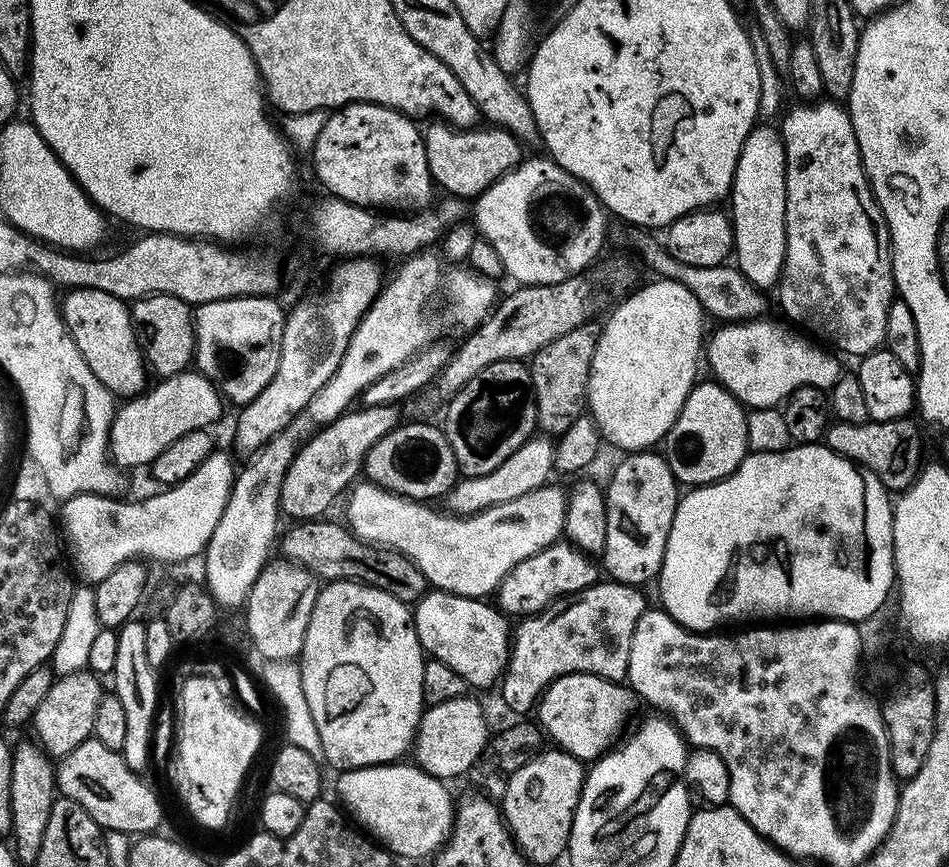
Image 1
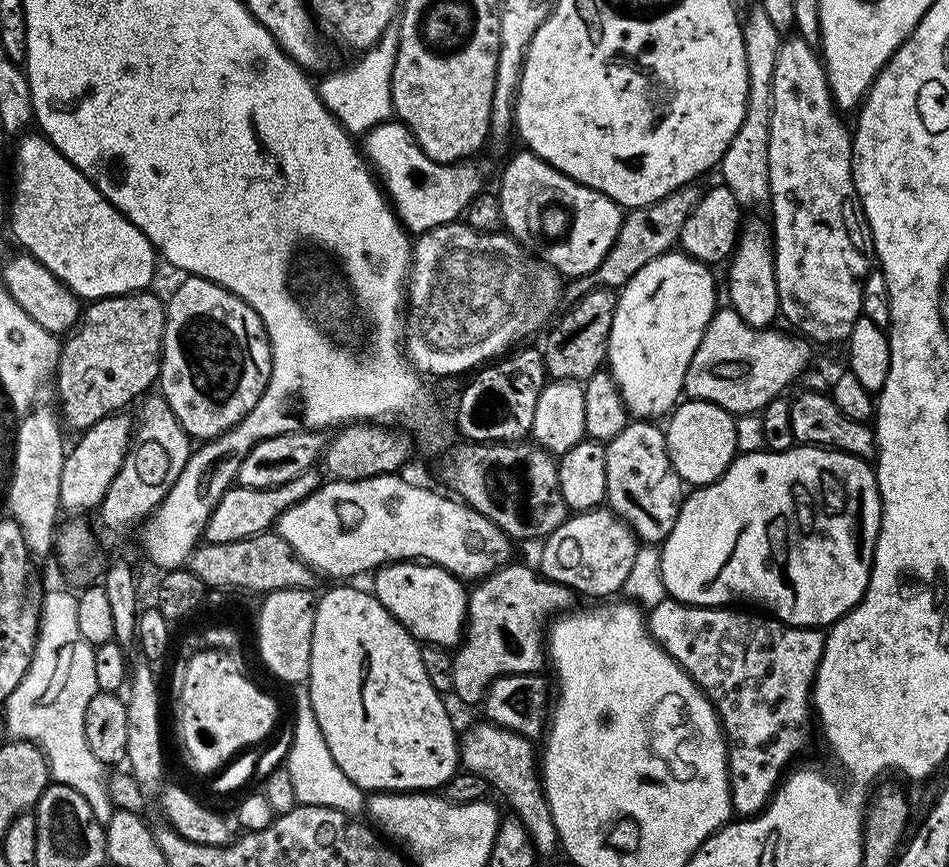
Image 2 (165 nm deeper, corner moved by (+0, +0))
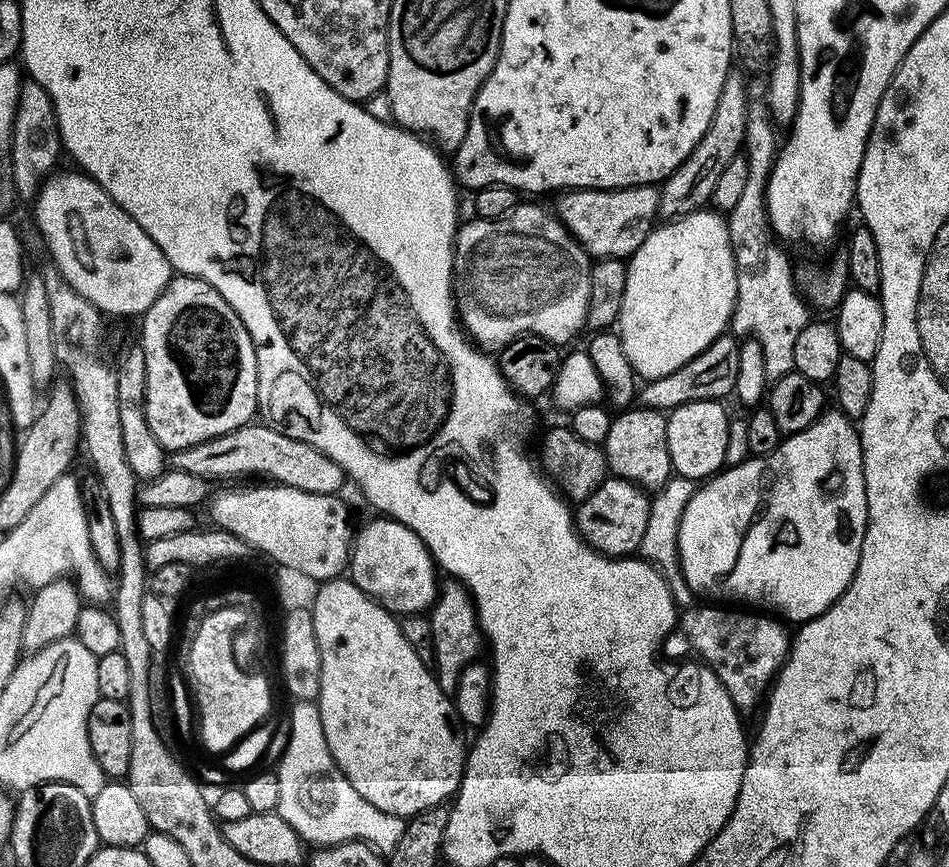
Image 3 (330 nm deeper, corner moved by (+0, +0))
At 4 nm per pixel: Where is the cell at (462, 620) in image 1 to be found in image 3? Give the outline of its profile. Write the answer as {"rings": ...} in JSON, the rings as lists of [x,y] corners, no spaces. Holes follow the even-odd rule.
{"rings":[[[376,518],[355,533],[350,553],[350,579],[393,614],[427,613],[436,603],[438,565],[412,528],[391,518]]]}

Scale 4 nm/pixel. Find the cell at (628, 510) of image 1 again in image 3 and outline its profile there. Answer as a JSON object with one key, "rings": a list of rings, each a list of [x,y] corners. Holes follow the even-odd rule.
{"rings":[[[633,406],[621,411],[610,426],[610,434],[606,434],[604,457],[608,459],[608,470],[612,476],[621,476],[623,480],[631,480],[645,490],[663,488],[664,483],[672,479],[672,459],[666,442],[667,415],[656,408]]]}

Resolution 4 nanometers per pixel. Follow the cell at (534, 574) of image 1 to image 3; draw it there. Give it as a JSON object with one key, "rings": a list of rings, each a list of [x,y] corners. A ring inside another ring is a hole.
{"rings":[[[612,476],[604,480],[602,486],[590,494],[590,498],[579,501],[574,512],[576,531],[580,539],[603,555],[613,558],[631,557],[642,542],[651,505],[649,493],[639,484],[623,480],[621,476]]]}

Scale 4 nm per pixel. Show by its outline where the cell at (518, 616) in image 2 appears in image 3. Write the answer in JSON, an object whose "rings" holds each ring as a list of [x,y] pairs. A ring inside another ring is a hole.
{"rings":[[[445,579],[439,585],[436,603],[430,609],[434,626],[434,675],[442,691],[452,693],[458,682],[458,674],[467,664],[473,663],[482,648],[482,633],[476,619],[476,605],[472,603],[472,593],[458,580]]]}

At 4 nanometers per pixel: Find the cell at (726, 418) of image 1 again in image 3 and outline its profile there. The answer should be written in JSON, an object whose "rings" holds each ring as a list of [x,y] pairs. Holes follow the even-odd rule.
{"rings":[[[719,399],[690,401],[667,413],[666,442],[675,475],[704,482],[725,467],[730,413],[722,405]]]}

